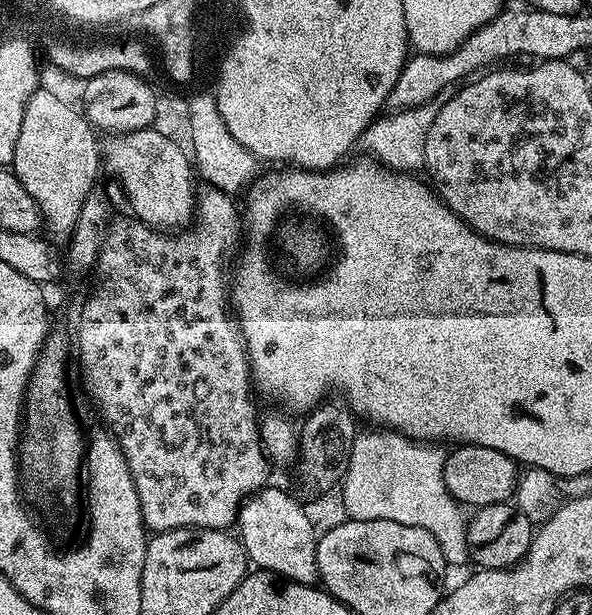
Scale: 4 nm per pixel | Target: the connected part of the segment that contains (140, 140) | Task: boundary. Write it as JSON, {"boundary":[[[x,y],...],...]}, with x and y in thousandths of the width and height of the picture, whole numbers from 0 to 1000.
{"boundary":[[[253,205],[243,208],[242,211],[228,211],[226,215],[213,215],[209,218],[198,218],[193,220],[189,224],[191,228],[184,228],[179,231],[176,229],[174,234],[174,273],[176,278],[181,281],[186,280],[188,285],[193,286],[194,291],[204,298],[204,306],[211,311],[211,319],[218,324],[218,338],[226,353],[236,358],[240,364],[250,364],[255,371],[264,371],[267,374],[306,374],[313,363],[318,361],[319,356],[328,356],[329,351],[329,338],[326,345],[326,289],[329,291],[329,273],[328,268],[323,265],[321,255],[316,252],[314,242],[304,241],[302,236],[297,234],[292,228],[284,228],[282,223],[277,221],[272,215],[264,215],[264,207]]]}

